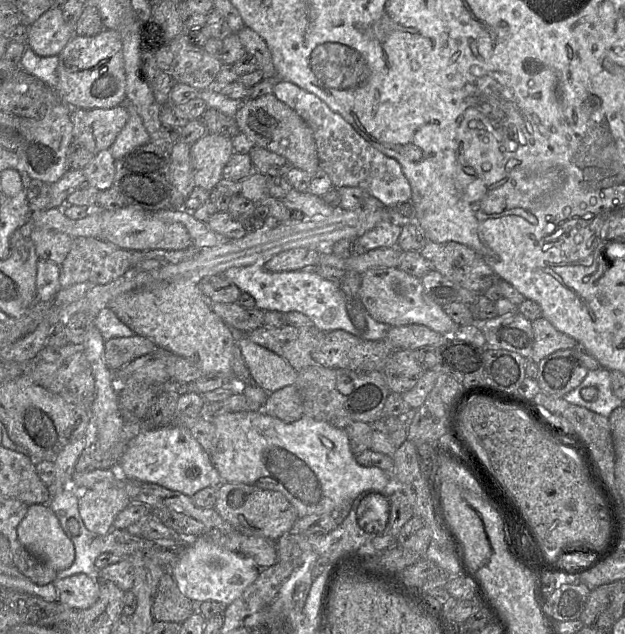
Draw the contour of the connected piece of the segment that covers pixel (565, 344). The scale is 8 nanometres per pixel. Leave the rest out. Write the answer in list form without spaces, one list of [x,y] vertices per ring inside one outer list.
[[[544,317],[532,321],[532,330],[533,349],[530,358],[527,359],[532,359],[536,363],[555,351],[578,347],[575,339],[556,329]]]

